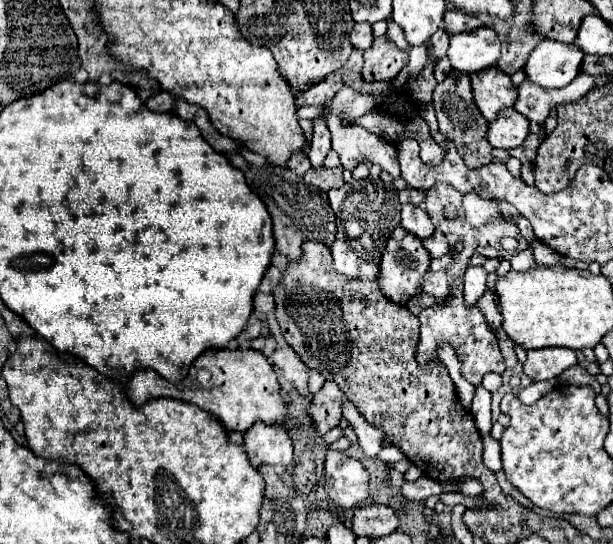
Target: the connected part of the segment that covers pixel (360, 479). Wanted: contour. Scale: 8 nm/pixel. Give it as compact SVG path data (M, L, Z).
M328 450L324 458L326 490L337 508L356 508L368 496L368 472L344 452Z

